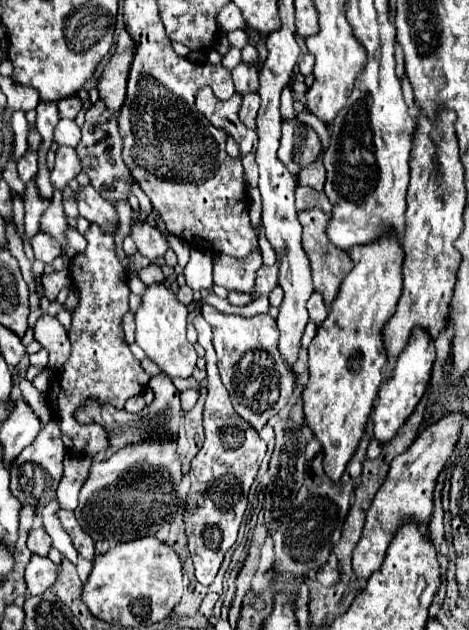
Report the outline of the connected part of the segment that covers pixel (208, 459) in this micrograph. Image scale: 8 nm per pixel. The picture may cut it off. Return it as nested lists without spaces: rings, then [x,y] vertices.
[[[197,315],[193,325],[199,333],[199,345],[205,349],[209,395],[203,413],[205,443],[203,449],[191,461],[191,471],[189,471],[191,491],[185,507],[185,529],[189,537],[189,553],[195,565],[195,577],[201,585],[211,585],[221,567],[225,553],[237,541],[237,531],[243,513],[247,509],[247,493],[265,457],[267,445],[247,421],[241,421],[241,417],[237,417],[231,405],[231,397],[219,379],[209,323],[203,319],[203,315]]]

